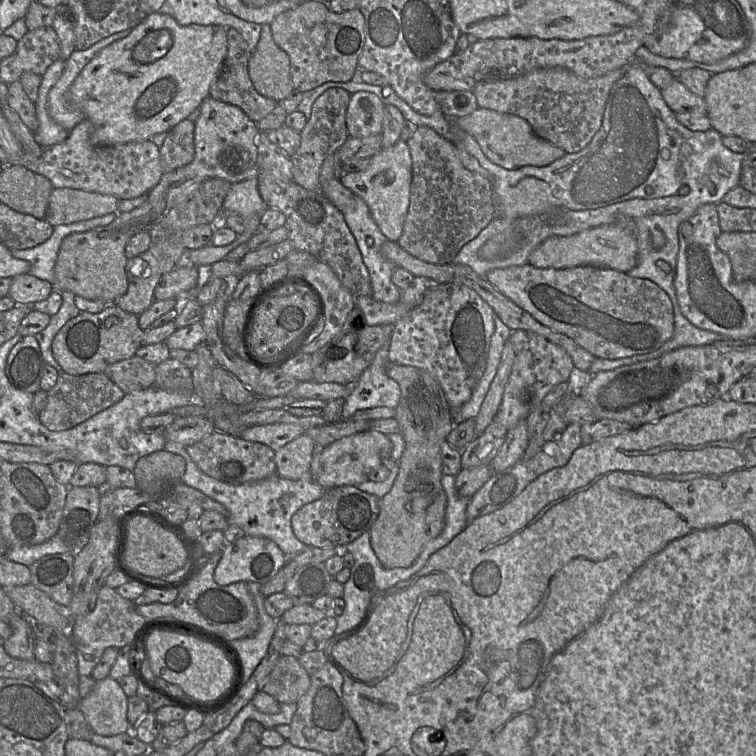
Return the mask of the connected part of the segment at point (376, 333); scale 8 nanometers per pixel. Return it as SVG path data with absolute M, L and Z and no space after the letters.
M355 308L348 316L340 332L312 354L312 381L353 385L372 363L377 351L391 338L393 329L393 324L368 325L363 313L358 308Z

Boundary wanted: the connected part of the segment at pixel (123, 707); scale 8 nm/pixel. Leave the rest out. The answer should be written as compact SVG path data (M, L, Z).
M109 675L95 682L92 690L78 703L78 709L83 713L90 728L101 736L113 736L121 733L131 732L127 721L127 700L117 680Z

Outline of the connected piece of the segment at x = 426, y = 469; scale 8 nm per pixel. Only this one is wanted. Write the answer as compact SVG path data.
M393 363L386 367L388 376L401 387L401 397L396 407L395 419L406 448L400 458L399 473L391 491L381 498L379 516L371 527L371 547L385 569L410 567L420 555L424 546L443 530L446 520L447 496L442 485L441 445L446 441L454 426L453 410L445 400L439 383L426 371Z

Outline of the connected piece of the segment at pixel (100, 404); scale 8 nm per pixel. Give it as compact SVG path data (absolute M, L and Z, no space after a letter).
M62 372L55 386L47 392L47 404L38 419L49 430L69 430L118 403L124 396L125 393L104 372L85 375Z

